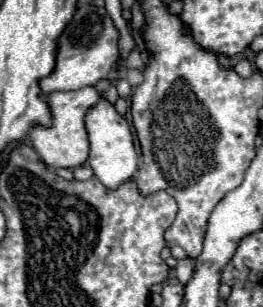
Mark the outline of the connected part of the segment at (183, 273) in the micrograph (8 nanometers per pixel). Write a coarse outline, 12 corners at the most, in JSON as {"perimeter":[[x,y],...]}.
{"perimeter":[[180,259],[176,277],[186,285],[194,275],[194,261]]}

